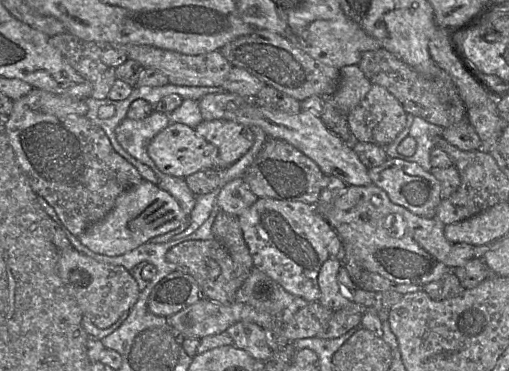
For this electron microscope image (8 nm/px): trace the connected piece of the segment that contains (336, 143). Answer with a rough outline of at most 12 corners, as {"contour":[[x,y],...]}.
{"contour":[[230,92],[198,100],[203,120],[258,126],[325,175],[372,184],[351,143],[308,110],[290,114]]}

